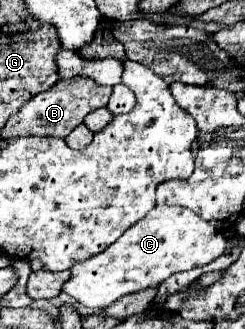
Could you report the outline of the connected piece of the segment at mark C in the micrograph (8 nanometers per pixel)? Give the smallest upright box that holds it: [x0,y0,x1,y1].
[63,206,225,308]

